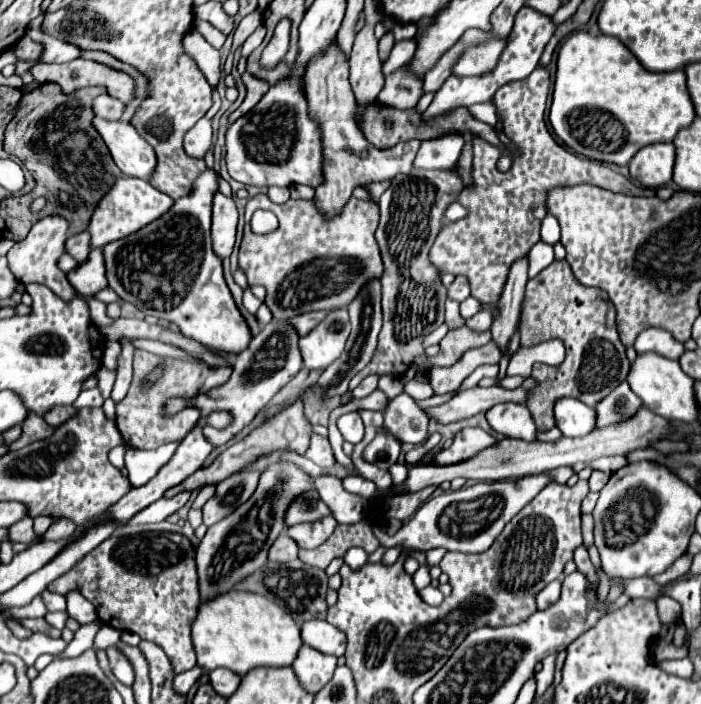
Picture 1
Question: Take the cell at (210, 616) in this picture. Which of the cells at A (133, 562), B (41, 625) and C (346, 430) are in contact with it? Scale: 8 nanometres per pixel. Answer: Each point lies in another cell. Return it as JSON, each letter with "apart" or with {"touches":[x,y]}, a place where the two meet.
{"A":{"touches":[190,637]},"B":"apart","C":"apart"}

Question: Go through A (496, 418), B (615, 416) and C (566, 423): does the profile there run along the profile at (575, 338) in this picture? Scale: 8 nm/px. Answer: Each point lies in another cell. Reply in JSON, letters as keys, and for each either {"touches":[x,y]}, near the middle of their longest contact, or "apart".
{"A":{"touches":[531,415]},"B":{"touches":[608,393]},"C":{"touches":[568,396]}}

